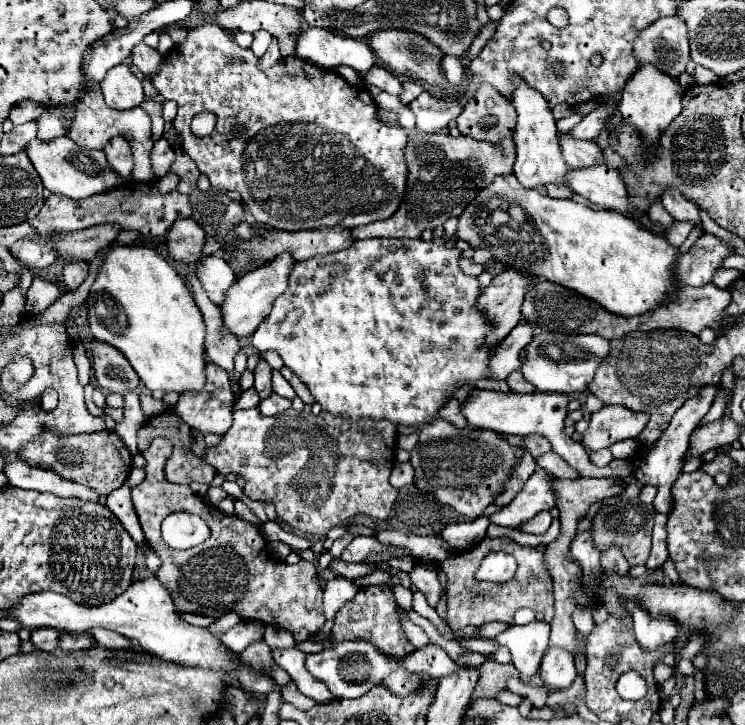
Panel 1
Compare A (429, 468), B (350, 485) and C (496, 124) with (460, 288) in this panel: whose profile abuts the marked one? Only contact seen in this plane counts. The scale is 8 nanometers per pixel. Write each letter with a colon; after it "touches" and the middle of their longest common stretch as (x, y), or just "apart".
A: touches (428, 421)
B: touches (360, 419)
C: apart

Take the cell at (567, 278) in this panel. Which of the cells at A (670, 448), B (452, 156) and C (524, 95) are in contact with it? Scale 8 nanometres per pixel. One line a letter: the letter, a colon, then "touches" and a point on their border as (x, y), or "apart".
A: apart
B: touches (482, 189)
C: touches (522, 185)

